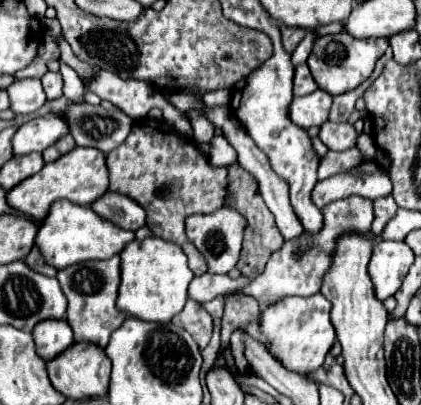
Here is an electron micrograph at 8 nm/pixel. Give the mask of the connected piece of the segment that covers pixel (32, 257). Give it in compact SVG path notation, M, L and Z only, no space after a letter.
M36 247L30 251L30 255L28 255L24 261L26 261L26 265L28 265L32 271L42 273L42 275L46 275L46 277L56 277L56 273L58 273L54 267L48 267L48 263L44 263L44 259L42 259L40 251L36 251Z

